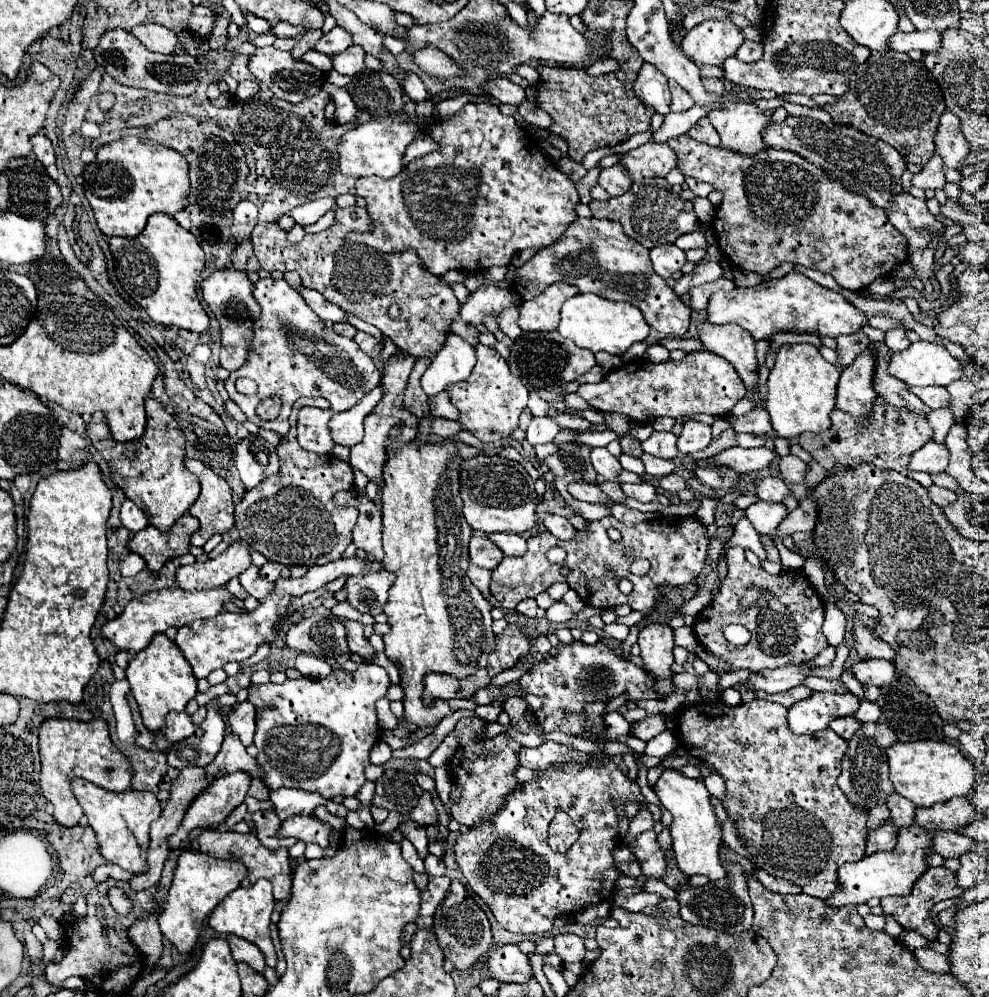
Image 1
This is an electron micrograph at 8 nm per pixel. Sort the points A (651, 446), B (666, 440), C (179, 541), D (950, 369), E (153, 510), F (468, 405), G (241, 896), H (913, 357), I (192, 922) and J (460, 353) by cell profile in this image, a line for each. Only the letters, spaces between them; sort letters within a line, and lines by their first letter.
A B
C
D H
E
F
G
I
J

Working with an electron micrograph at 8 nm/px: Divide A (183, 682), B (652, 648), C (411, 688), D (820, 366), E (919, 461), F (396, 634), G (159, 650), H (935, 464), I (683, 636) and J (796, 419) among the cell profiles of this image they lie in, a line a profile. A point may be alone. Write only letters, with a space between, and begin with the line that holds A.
A G
B
C F
D J
E H
I

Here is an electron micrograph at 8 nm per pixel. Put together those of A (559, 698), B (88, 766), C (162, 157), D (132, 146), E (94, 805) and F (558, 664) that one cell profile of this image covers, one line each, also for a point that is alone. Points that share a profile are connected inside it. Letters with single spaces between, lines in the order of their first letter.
A F
B
C D
E

